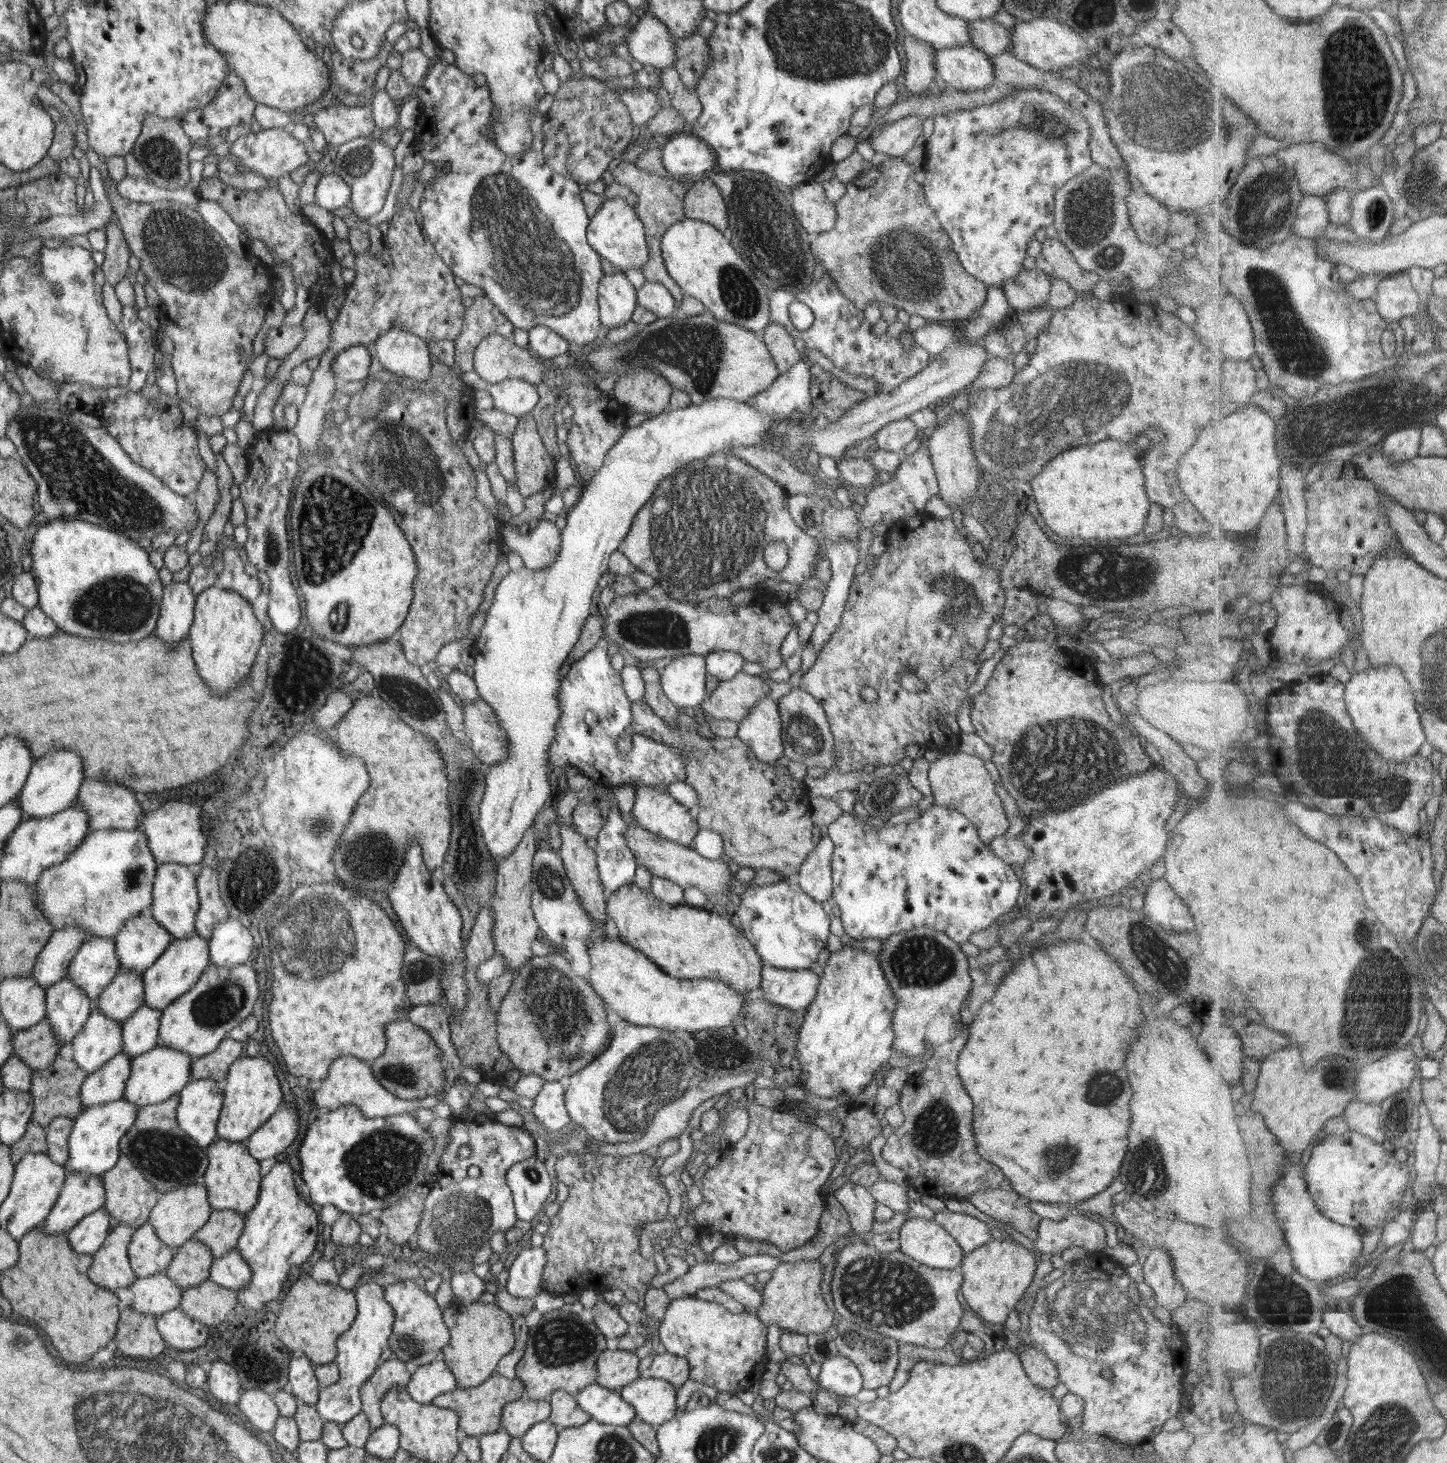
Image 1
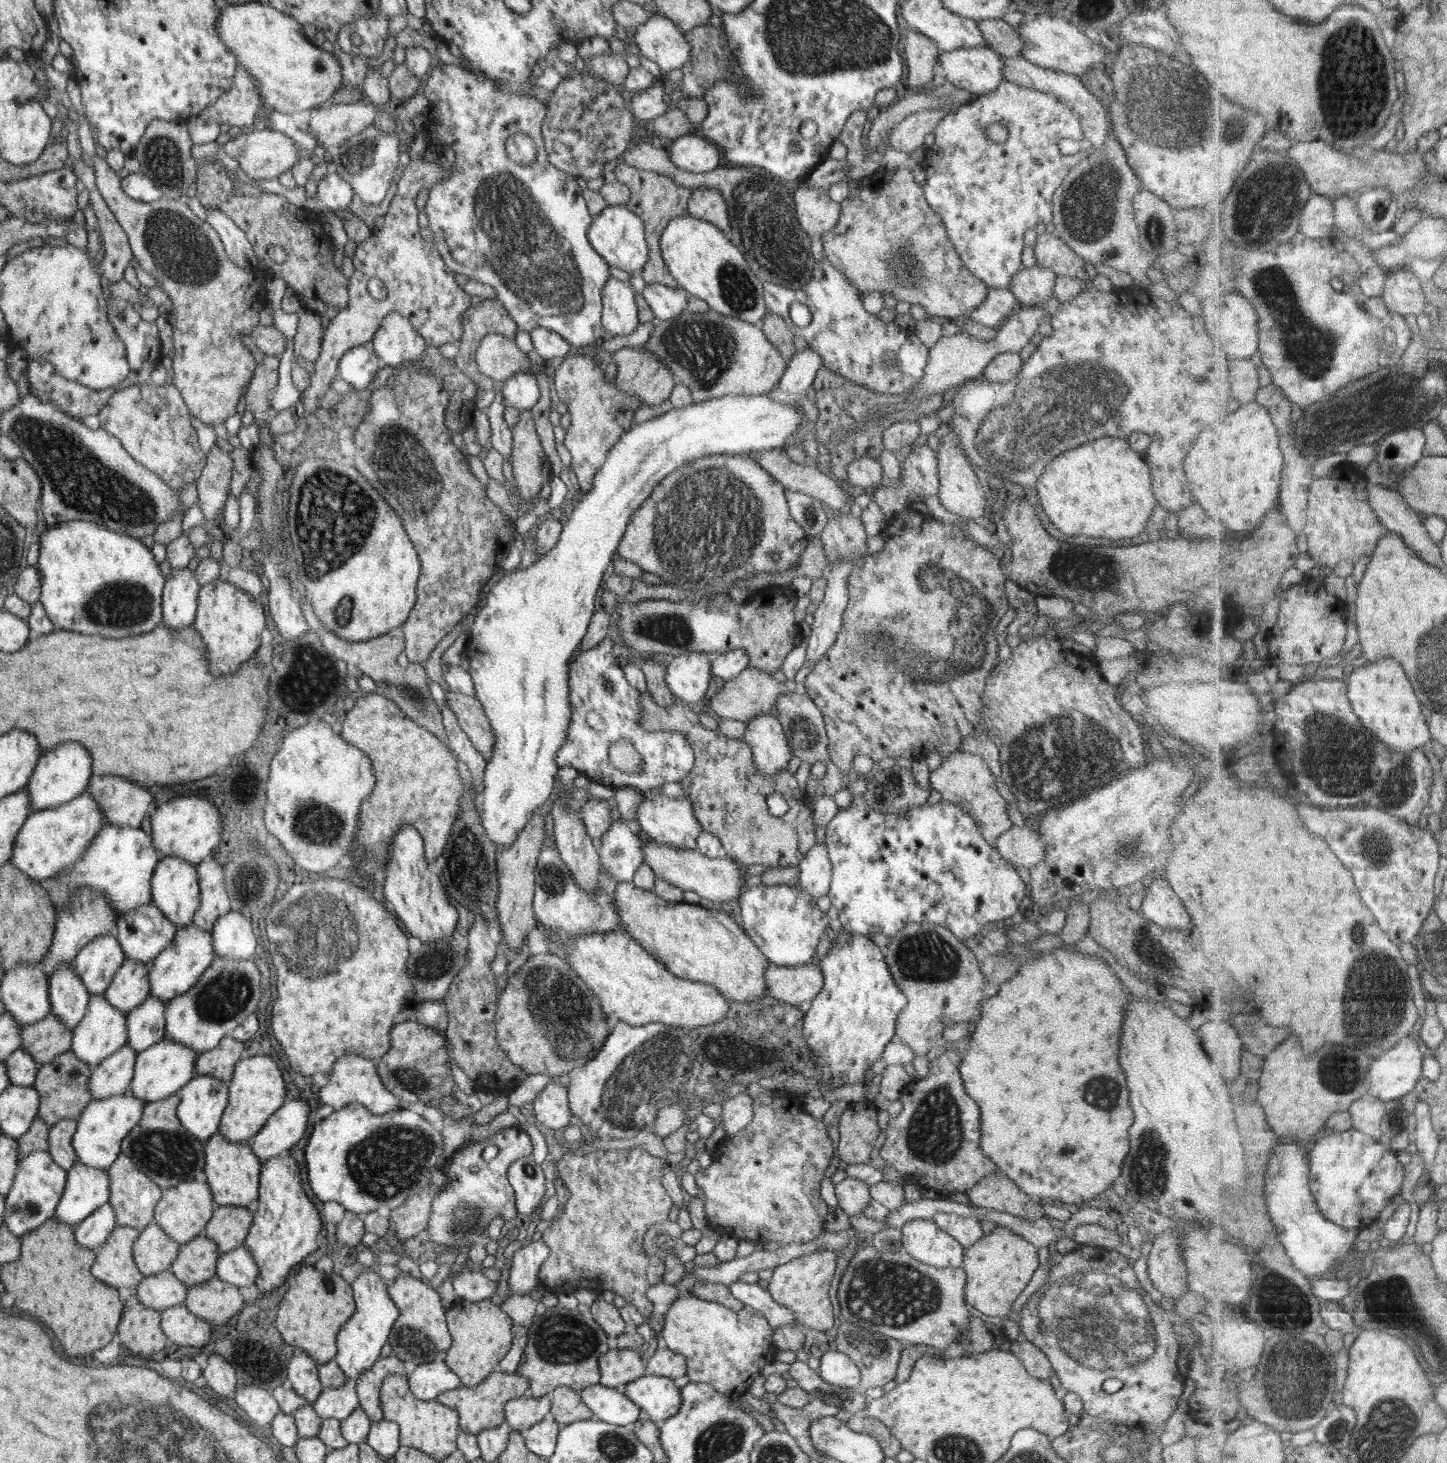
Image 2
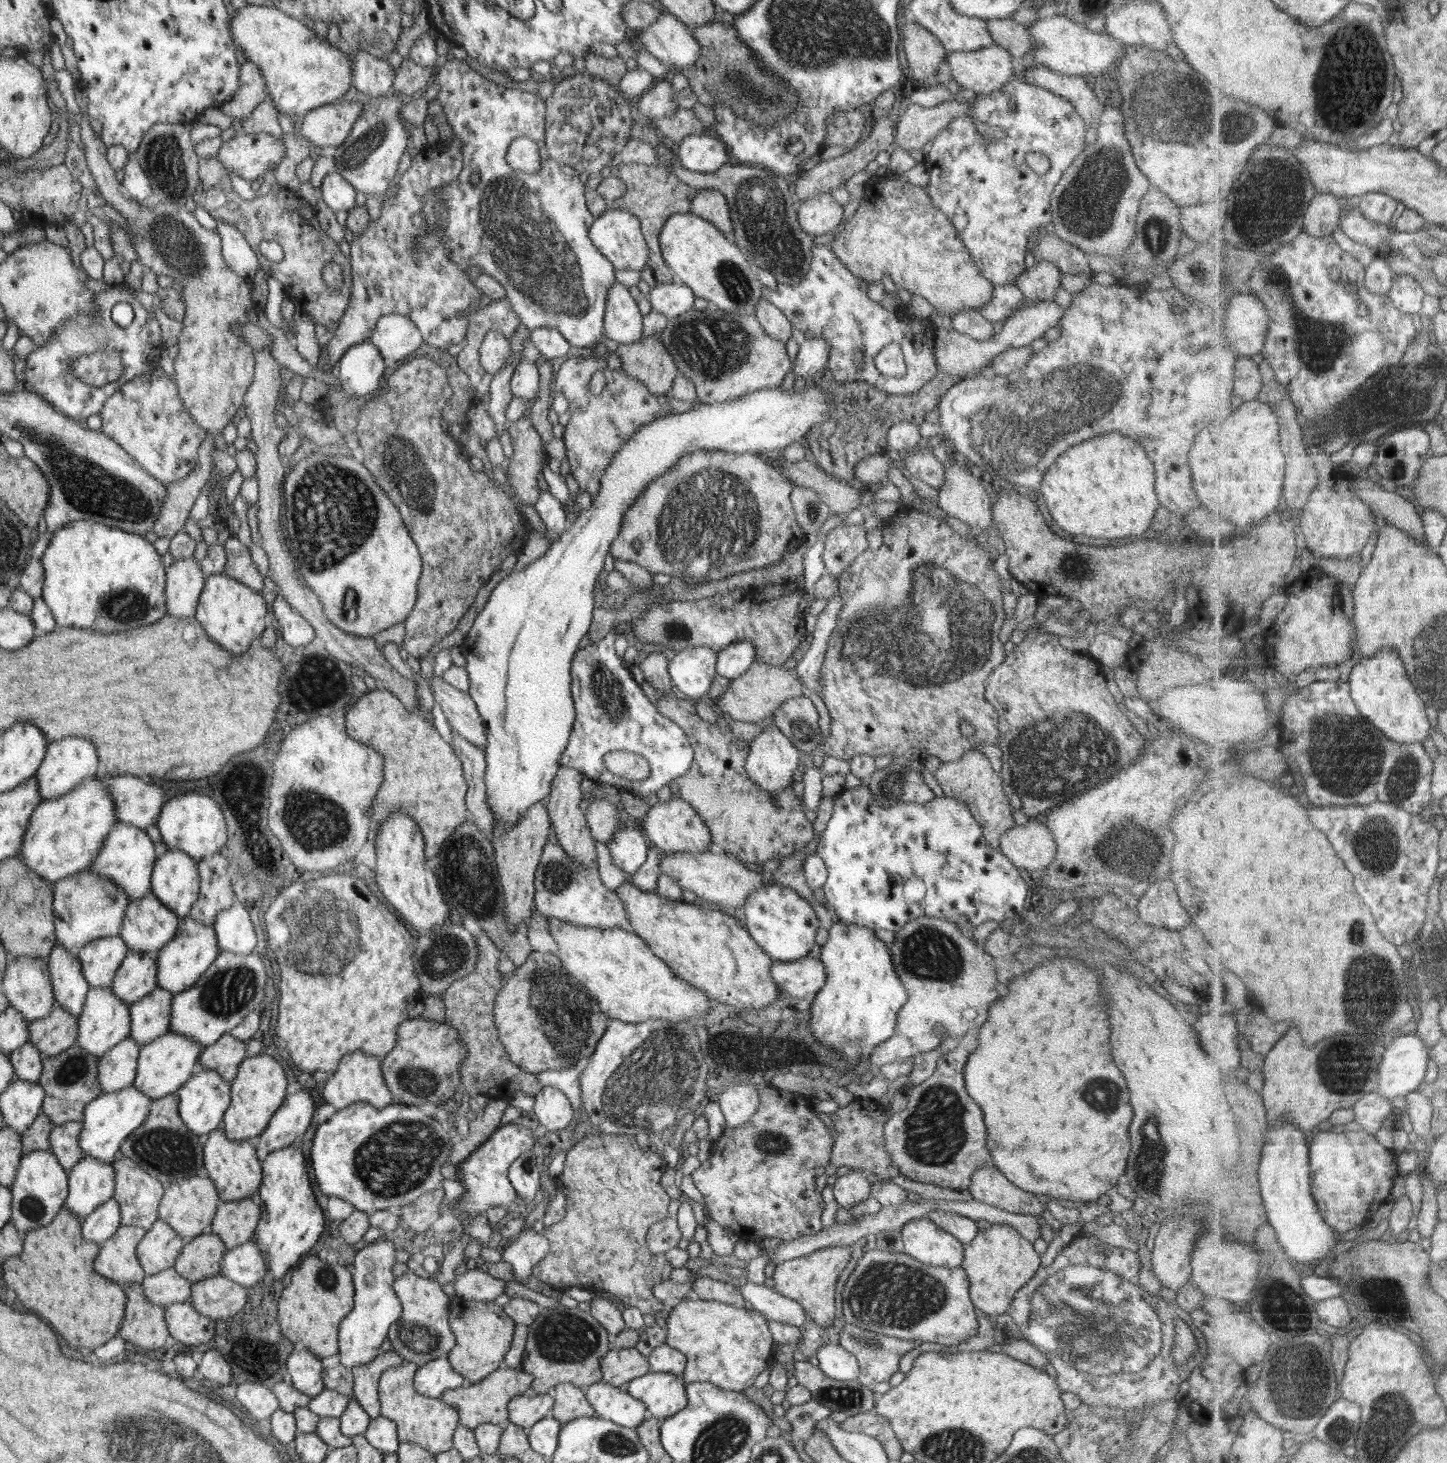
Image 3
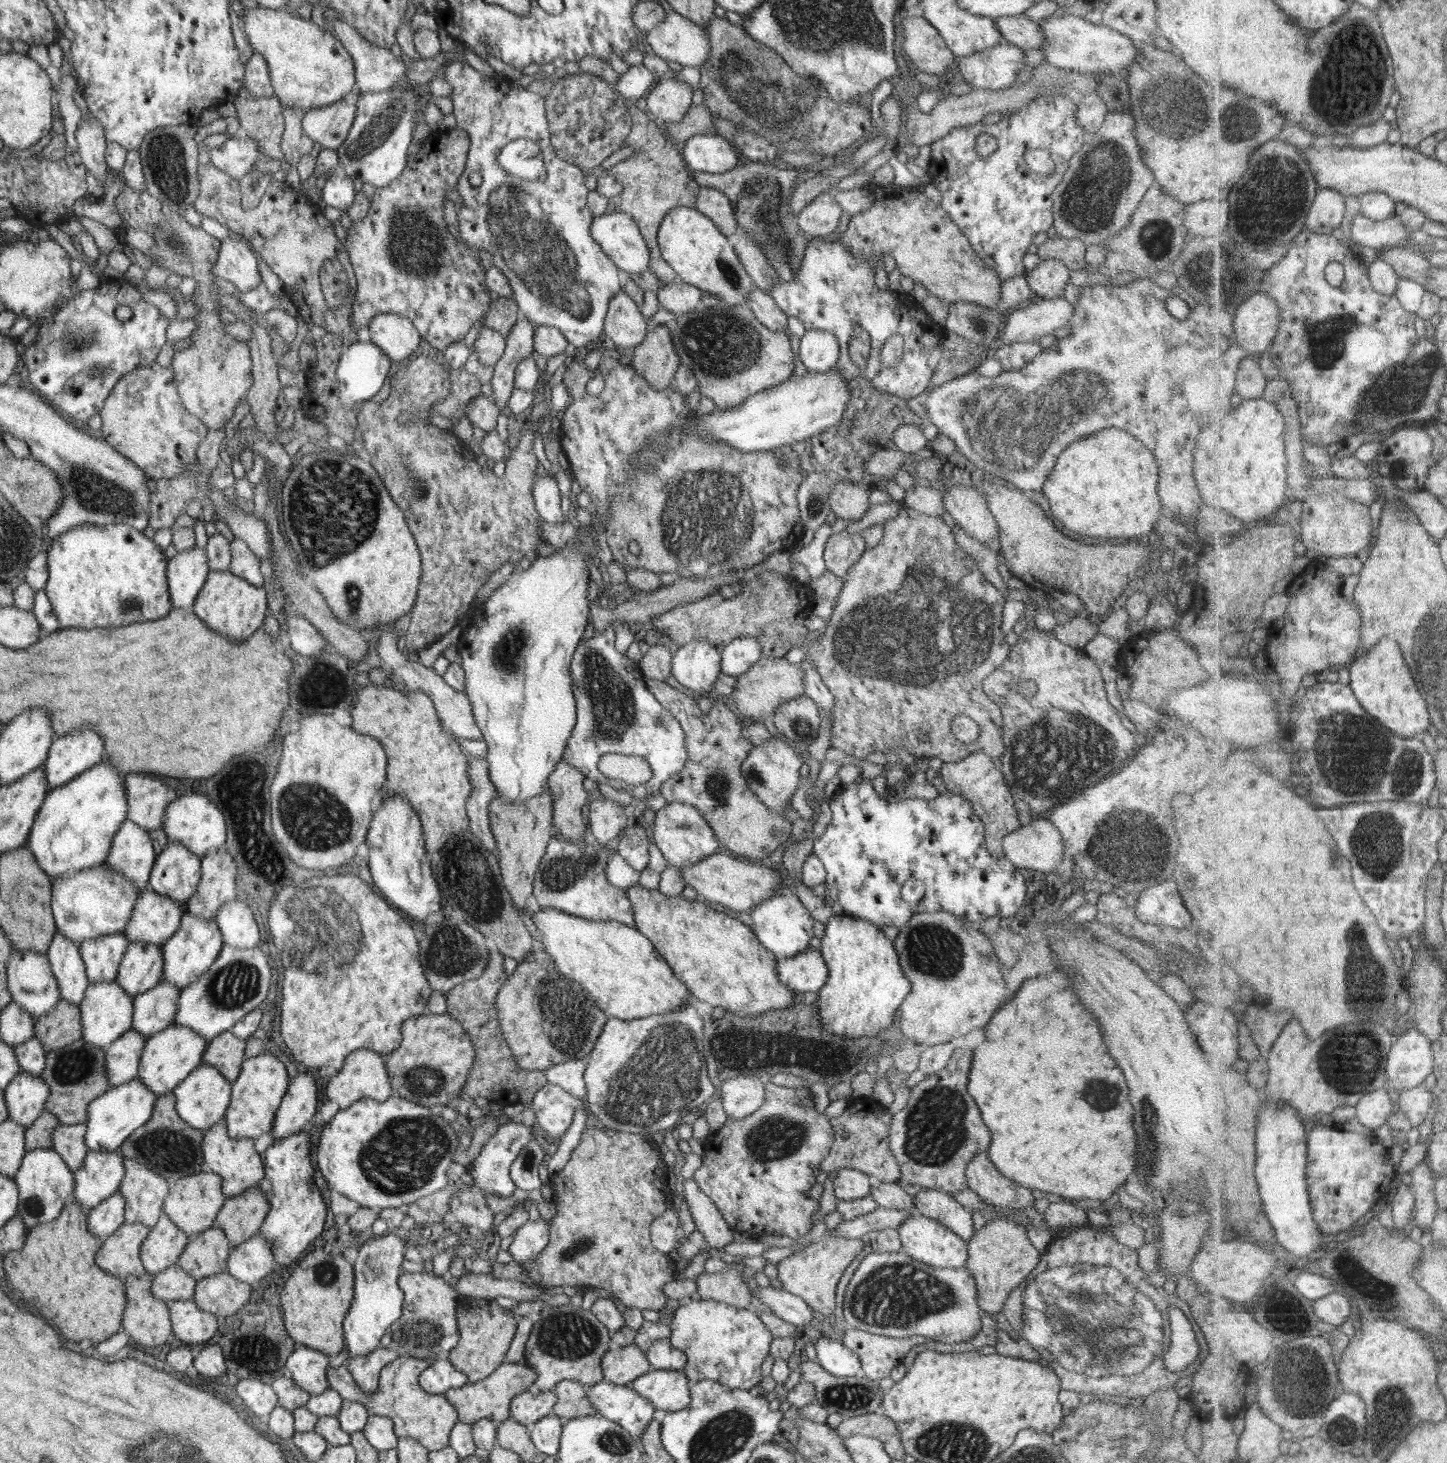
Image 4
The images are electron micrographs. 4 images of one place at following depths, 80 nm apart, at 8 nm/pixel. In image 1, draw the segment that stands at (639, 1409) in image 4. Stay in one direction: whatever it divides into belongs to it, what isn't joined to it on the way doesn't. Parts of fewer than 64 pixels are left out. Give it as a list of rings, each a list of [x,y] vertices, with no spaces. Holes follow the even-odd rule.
[[[596,1382],[583,1388],[576,1398],[578,1406],[599,1423],[626,1427],[636,1420],[634,1407],[620,1396],[619,1390],[604,1388]]]

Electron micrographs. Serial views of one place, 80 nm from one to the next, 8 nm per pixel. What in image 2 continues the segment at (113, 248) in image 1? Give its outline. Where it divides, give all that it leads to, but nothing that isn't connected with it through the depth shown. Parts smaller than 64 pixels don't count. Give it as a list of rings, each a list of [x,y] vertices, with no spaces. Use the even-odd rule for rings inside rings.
[[[97,200],[93,210],[97,216],[97,228],[103,235],[105,246],[105,255],[101,261],[100,270],[110,283],[118,282],[124,278],[124,269],[134,258],[129,238],[110,209]]]

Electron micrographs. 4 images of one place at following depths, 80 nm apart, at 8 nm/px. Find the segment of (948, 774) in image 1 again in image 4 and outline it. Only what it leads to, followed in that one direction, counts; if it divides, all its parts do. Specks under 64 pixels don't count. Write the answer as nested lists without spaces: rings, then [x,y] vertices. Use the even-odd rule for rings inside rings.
[[[973,752],[955,763],[943,763],[940,771],[942,782],[948,791],[962,795],[970,804],[976,816],[985,824],[985,843],[989,854],[1003,858],[1003,838],[1018,830],[1022,825],[1014,807],[1015,796],[1001,770],[996,768],[994,760],[985,752]]]

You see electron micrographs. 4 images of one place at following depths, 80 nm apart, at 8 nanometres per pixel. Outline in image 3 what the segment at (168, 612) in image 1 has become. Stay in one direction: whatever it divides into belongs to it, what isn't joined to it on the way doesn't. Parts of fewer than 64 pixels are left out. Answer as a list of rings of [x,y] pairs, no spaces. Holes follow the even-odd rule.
[[[196,558],[174,562],[168,572],[166,603],[170,616],[188,618],[195,614],[198,600],[205,589],[206,576]]]

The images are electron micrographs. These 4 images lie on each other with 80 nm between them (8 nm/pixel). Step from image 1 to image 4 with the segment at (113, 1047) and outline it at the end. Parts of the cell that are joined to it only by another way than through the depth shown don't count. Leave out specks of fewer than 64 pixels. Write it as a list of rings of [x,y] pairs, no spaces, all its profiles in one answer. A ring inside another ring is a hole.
[[[115,980],[104,983],[90,982],[79,1009],[81,1024],[84,1026],[82,1040],[94,1048],[105,1050],[133,1029],[133,998]]]

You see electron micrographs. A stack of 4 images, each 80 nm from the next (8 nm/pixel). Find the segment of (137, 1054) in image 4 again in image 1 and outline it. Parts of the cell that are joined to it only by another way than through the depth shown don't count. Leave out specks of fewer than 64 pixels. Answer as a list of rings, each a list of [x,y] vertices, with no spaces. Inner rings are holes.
[[[120,1052],[98,1072],[88,1074],[81,1087],[82,1110],[121,1099],[125,1094],[126,1081],[130,1077],[130,1064],[130,1056]]]

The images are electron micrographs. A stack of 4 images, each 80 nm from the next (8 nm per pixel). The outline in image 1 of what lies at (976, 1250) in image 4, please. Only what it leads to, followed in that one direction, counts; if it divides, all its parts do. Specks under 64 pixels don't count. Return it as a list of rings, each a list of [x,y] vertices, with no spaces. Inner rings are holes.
[[[1009,1236],[1001,1239],[990,1238],[986,1244],[966,1253],[962,1259],[962,1296],[980,1318],[1004,1326],[1008,1314],[1032,1284],[1039,1257],[1038,1252],[1025,1248]]]

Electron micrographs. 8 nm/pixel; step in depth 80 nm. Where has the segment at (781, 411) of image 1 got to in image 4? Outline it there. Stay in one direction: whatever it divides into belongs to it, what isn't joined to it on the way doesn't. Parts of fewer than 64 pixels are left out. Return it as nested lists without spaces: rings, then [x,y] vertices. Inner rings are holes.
[[[806,331],[800,339],[798,358],[809,372],[824,372],[837,363],[839,346],[837,336],[830,332]]]

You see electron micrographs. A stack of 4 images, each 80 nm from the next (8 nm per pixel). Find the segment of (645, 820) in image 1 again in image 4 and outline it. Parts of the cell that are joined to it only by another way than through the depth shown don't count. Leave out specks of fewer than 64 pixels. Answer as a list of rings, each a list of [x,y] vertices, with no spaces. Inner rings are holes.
[[[667,803],[664,808],[656,812],[655,825],[649,830],[654,834],[652,843],[661,850],[668,864],[676,867],[693,864],[721,850],[713,828],[700,811],[690,804]]]

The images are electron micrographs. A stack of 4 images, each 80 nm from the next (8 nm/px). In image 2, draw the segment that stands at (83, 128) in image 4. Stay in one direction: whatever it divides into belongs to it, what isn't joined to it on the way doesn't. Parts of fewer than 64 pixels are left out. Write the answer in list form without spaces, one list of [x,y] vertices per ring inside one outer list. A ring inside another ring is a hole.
[[[97,153],[92,157],[94,161],[95,186],[97,200],[110,209],[117,218],[120,226],[126,231],[129,245],[140,266],[156,278],[174,304],[174,314],[168,315],[173,326],[173,350],[175,356],[172,361],[174,370],[173,384],[185,396],[186,404],[191,406],[196,418],[202,424],[214,426],[223,424],[227,418],[238,412],[238,404],[242,404],[242,392],[246,392],[246,385],[257,374],[258,356],[254,356],[254,348],[246,344],[246,336],[254,332],[254,328],[262,324],[262,309],[270,304],[270,290],[266,284],[271,276],[266,276],[260,267],[244,270],[236,266],[225,254],[224,242],[214,228],[198,216],[194,206],[174,199],[165,199],[144,203],[128,197],[121,188],[121,178],[109,161]]]

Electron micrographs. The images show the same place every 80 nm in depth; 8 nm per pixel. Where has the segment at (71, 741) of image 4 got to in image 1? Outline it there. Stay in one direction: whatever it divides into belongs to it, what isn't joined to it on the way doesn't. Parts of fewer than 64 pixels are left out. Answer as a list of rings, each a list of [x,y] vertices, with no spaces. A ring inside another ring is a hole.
[[[72,750],[56,751],[34,760],[34,767],[30,771],[29,778],[17,797],[18,806],[23,809],[23,818],[52,816],[69,808],[76,802],[85,779],[83,758]]]

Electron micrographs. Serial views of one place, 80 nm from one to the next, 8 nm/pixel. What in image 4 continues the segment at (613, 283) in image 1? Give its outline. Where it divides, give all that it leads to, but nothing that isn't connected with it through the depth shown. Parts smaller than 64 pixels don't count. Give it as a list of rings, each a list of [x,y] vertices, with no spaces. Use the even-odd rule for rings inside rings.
[[[623,289],[610,299],[603,331],[616,346],[629,349],[638,346],[648,332],[640,305]]]

